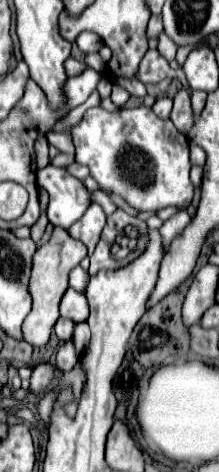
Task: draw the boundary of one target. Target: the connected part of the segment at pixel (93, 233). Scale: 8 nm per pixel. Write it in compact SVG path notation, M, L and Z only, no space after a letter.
M92 203L86 209L86 213L72 227L68 227L66 231L68 231L70 237L80 239L88 247L88 253L92 253L96 243L98 243L98 237L100 237L102 229L104 229L104 223L106 223L106 215L104 215L102 207Z

